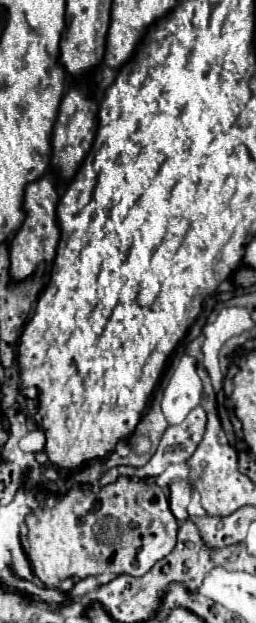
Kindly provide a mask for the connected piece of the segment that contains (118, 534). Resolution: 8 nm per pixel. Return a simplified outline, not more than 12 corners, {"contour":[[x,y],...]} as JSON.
{"contour":[[161,487],[43,493],[29,557],[45,587],[145,575],[177,541]]}

